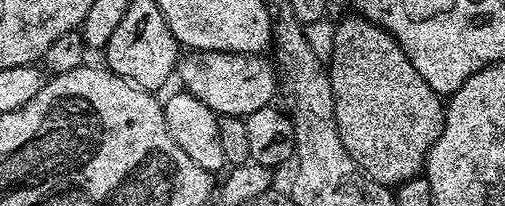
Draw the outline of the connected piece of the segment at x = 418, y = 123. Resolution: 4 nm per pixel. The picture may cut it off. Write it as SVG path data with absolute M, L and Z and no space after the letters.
M360 16L345 18L333 30L333 55L327 58L331 80L331 92L335 100L333 119L343 140L343 148L355 160L357 168L381 186L396 188L402 182L418 177L424 171L425 157L439 140L445 123L445 107L442 95L436 94L419 76L415 64L407 60L403 48L388 30Z

